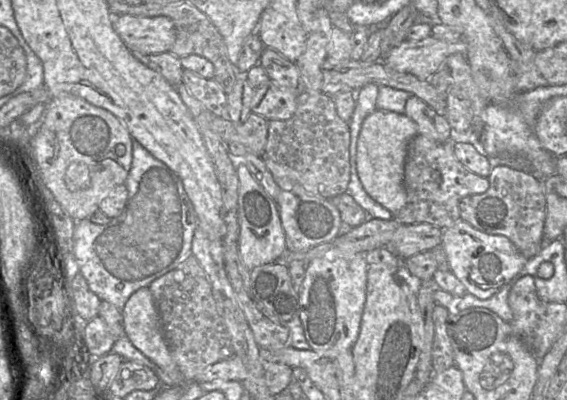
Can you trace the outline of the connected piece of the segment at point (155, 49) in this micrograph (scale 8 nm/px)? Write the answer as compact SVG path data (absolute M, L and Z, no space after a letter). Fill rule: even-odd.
M114 16L113 28L131 51L143 54L168 52L176 39L174 22L166 16Z

